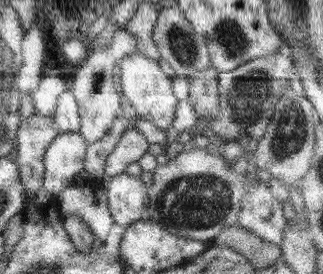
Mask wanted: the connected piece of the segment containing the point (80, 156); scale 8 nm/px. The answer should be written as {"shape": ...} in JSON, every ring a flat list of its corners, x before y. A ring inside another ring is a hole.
{"shape":[[78,132,57,134,45,152,43,188,52,196,63,191,84,169,88,143]]}

